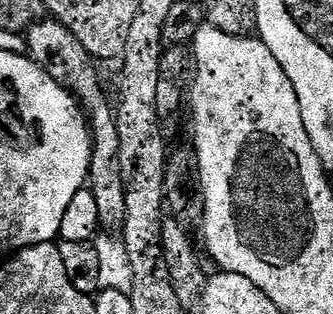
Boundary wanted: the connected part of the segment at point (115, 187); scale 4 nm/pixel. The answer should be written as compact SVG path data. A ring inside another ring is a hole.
M53 18L35 20L26 29L24 39L27 48L25 51L29 58L35 64L39 64L59 87L73 94L84 105L88 113L92 141L88 187L92 198L96 198L96 207L100 209L102 224L121 225L125 218L126 182L121 172L120 134L117 133L117 118L112 100L102 93L102 80L98 77L99 65L94 57L88 54L88 50L80 46L80 38L76 38L76 34L72 34L72 30L68 30L59 20Z

